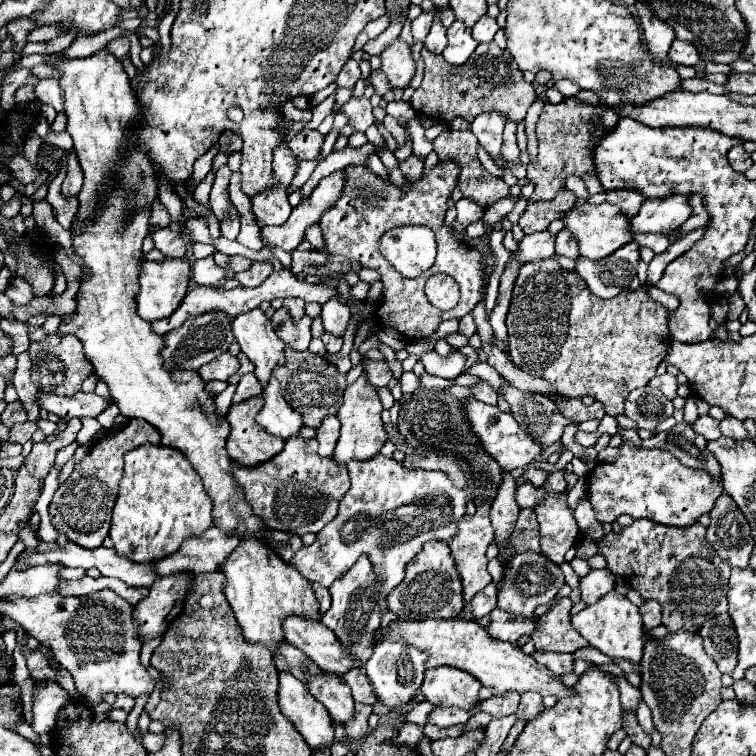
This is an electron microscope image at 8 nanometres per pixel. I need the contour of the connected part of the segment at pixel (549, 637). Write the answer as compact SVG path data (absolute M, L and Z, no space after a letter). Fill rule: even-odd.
M569 598L559 600L547 614L541 616L537 632L533 634L535 648L541 652L577 652L577 648L587 648L587 640L575 632L571 624L573 602Z

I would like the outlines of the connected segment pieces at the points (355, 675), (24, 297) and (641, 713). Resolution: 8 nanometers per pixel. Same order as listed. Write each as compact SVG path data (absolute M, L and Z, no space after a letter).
M357 668L357 672L347 672L347 674L343 674L343 680L351 688L355 702L363 702L369 706L373 706L377 702L377 696L375 696L371 683L363 670Z
M15 276L15 278L9 280L9 284L5 288L5 296L13 304L27 304L27 302L31 302L35 298L33 292L31 292L31 286L23 278L19 278L19 276Z
M641 700L639 702L639 706L637 706L637 720L639 720L639 724L647 730L647 734L651 734L653 732L653 720L651 720L651 712L649 712L649 708L647 708L647 704Z

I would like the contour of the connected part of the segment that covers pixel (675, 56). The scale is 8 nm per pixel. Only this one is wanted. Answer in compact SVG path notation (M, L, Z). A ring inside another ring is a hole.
M673 40L669 48L669 62L673 66L699 66L699 52L693 44L687 44L683 40Z

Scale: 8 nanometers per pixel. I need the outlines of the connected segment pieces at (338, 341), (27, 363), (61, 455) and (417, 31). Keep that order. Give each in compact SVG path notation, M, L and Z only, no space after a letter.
M323 332L321 340L323 340L323 344L325 344L325 348L327 348L329 354L337 354L337 352L341 350L341 346L343 346L343 338L339 338L339 336L331 336L329 332Z
M28 351L16 356L17 366L15 370L15 389L19 396L19 402L23 404L27 412L29 422L37 422L40 415L39 404L35 404L35 384L31 384L32 361Z
M74 441L70 445L64 447L56 454L55 463L60 465L60 470L62 470L65 463L73 456L76 449L79 447L79 443Z
M421 12L415 20L413 20L413 38L417 42L423 42L425 36L429 34L429 28L433 24L433 16L435 12Z

